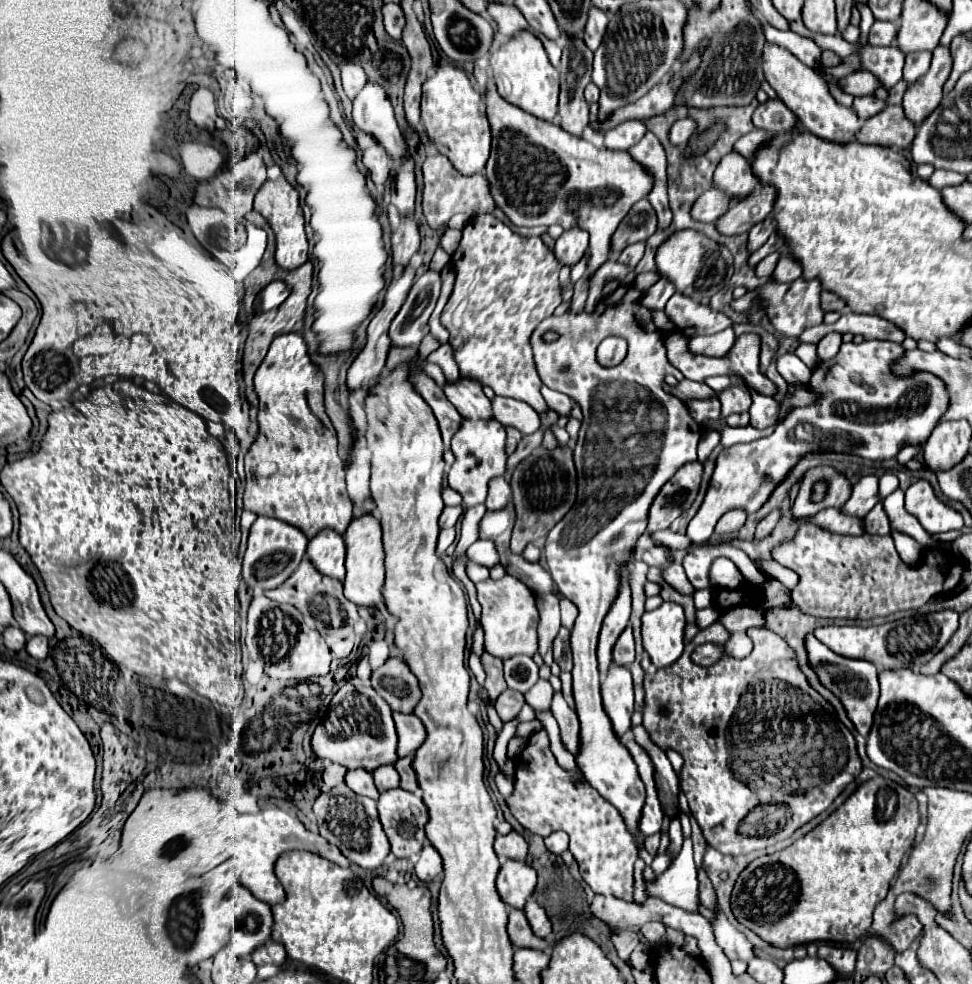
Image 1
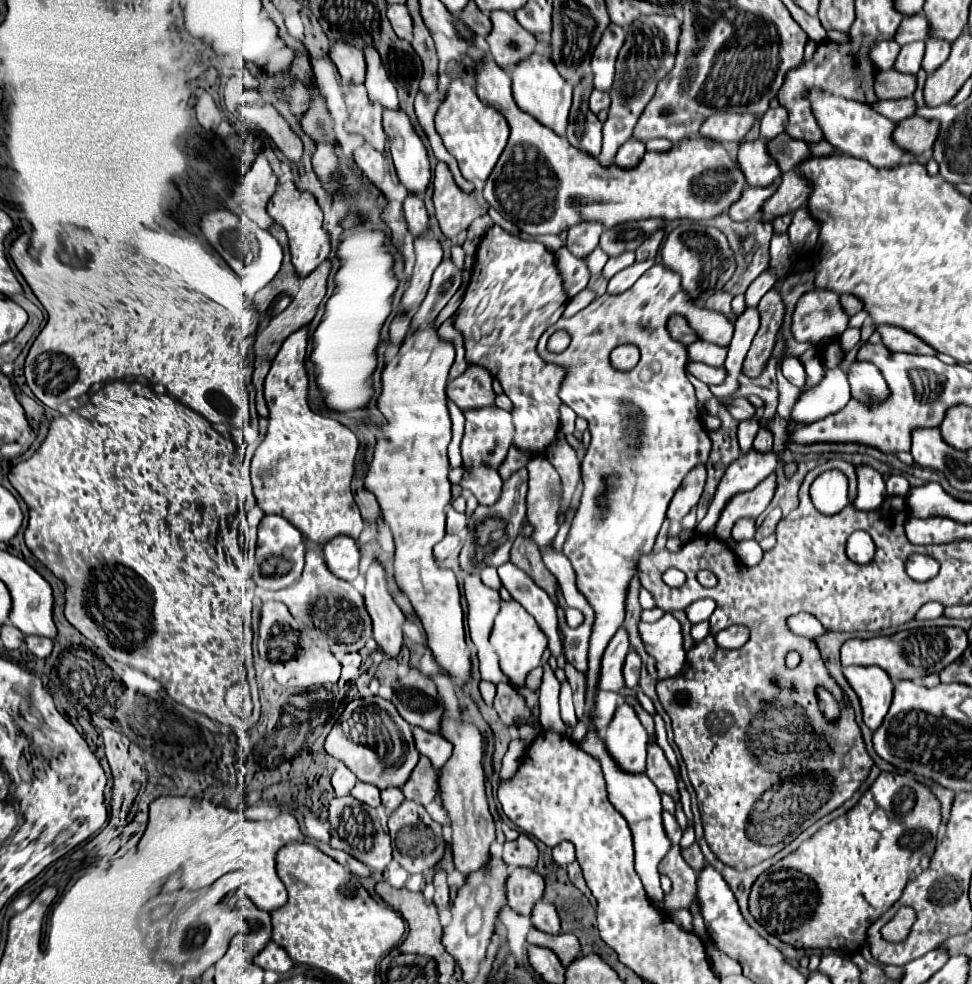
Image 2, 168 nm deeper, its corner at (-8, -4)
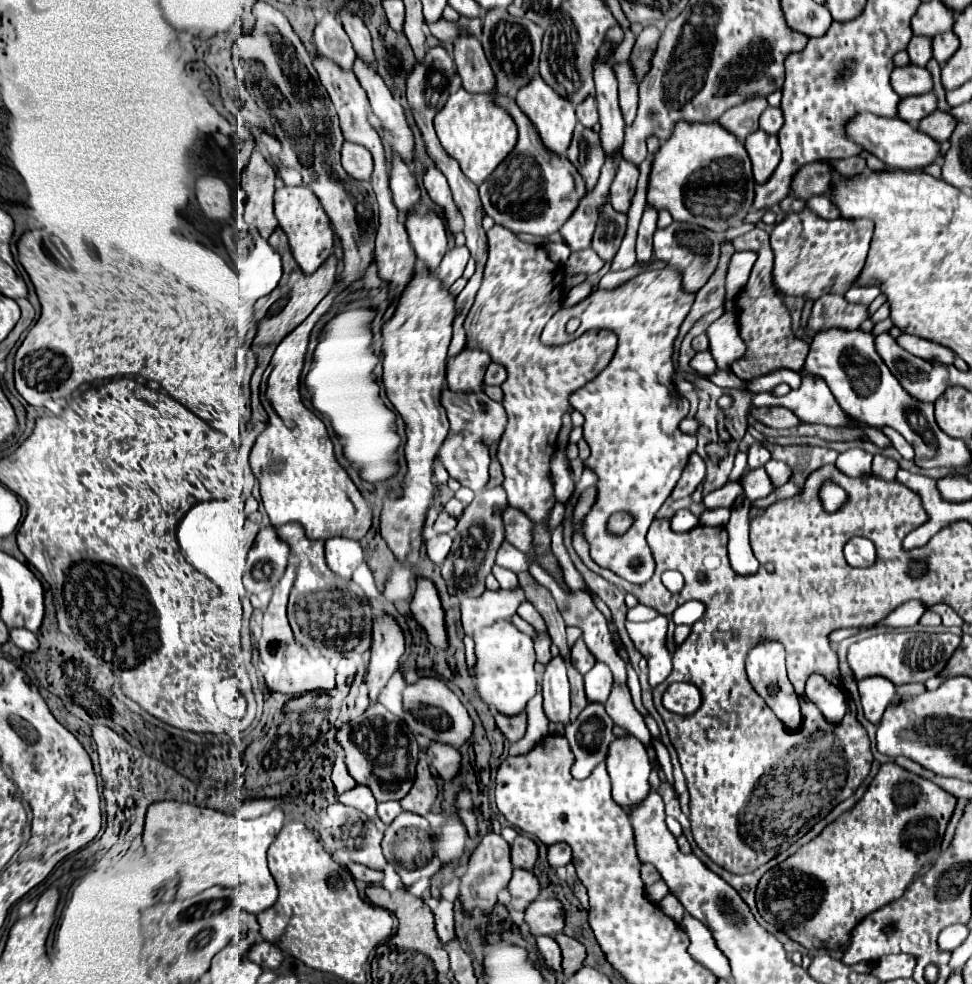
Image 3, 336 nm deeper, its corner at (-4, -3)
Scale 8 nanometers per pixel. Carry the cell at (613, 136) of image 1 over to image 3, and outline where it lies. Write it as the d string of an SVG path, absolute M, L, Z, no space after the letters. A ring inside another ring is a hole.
M620 161L614 183L610 187L610 203L618 213L628 213L632 197L636 193L636 183L638 183L638 175L640 171L630 165L630 161Z

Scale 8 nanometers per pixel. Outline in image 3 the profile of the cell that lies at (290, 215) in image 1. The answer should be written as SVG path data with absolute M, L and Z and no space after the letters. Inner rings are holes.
M306 185L282 187L274 195L274 211L276 211L276 219L282 231L290 239L290 249L296 263L306 275L312 275L330 257L332 245L334 245L334 231L332 231L330 219L326 211L322 209L318 197Z

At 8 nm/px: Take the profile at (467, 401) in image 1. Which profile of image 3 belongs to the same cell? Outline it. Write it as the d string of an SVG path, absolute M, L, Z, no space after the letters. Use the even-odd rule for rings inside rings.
M462 349L456 357L448 359L446 383L454 391L480 391L484 383L484 371L490 365L490 355L482 349Z

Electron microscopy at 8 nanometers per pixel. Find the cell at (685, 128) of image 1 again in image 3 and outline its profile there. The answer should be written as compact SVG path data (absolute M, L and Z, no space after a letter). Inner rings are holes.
M758 97L748 99L748 101L728 109L720 117L720 125L730 129L730 133L734 133L740 141L744 141L750 133L758 131L758 119L766 107L768 107L766 99L758 99Z

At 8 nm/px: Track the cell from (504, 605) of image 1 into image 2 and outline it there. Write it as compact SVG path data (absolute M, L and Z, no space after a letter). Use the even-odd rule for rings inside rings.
M502 600L500 602L500 612L494 620L494 628L490 634L490 644L494 652L500 658L500 668L502 672L514 682L514 684L524 684L526 674L540 666L540 658L548 646L548 638L542 632L542 628L536 624L536 620L514 600Z

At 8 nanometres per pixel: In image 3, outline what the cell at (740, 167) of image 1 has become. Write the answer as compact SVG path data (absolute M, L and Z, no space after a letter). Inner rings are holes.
M758 129L750 137L746 137L744 145L746 145L746 151L750 153L750 159L752 159L756 183L766 183L780 163L778 137L768 135L762 129Z

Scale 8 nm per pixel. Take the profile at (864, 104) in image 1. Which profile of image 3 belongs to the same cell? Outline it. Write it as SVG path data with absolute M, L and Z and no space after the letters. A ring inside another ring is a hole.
M934 93L918 95L918 97L906 97L902 105L898 107L898 117L908 121L910 125L918 125L924 117L934 113L938 109L938 99Z

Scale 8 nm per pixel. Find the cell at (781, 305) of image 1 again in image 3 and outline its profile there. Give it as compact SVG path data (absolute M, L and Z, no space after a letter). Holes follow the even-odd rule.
M826 295L814 301L810 315L810 329L858 329L868 319L868 305L848 303L842 295ZM820 311L822 311L822 327L820 327Z

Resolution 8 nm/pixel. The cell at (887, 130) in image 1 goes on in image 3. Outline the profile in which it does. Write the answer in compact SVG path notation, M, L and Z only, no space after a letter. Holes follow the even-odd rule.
M934 111L930 117L924 117L918 123L918 129L928 133L930 137L936 137L938 143L944 143L950 139L952 131L956 129L956 119L946 111Z

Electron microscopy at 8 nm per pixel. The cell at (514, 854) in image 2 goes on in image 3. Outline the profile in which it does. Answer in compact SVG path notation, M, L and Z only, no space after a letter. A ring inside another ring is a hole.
M518 835L516 841L512 843L512 865L520 869L532 869L536 857L538 857L536 843L526 835Z

